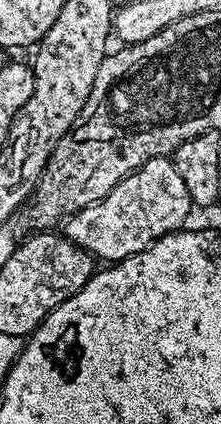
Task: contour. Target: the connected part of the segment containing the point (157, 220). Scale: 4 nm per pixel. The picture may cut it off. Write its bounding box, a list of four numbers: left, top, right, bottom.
[63,157,194,263]

